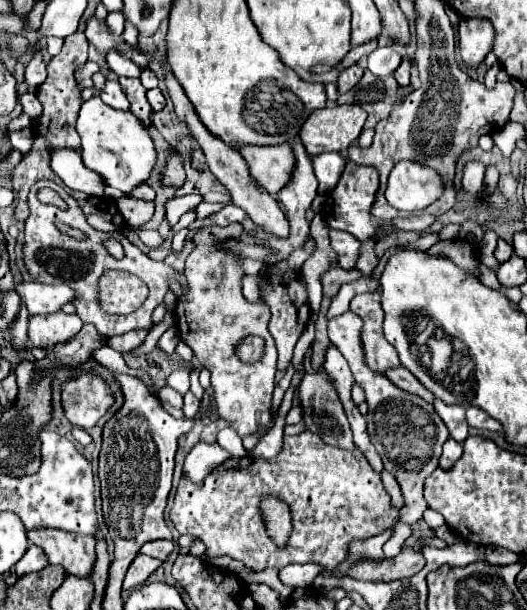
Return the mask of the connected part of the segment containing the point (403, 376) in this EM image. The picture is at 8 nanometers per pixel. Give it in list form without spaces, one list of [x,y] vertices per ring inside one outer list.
[[[399,366],[399,368],[387,370],[385,376],[387,376],[397,388],[401,388],[401,390],[405,390],[405,392],[411,392],[411,394],[417,394],[417,396],[421,396],[421,398],[423,398],[425,402],[429,402],[429,404],[435,402],[435,396],[433,396],[427,388],[423,388],[423,384],[421,384],[419,380],[415,380],[415,376],[413,376],[411,372],[407,372],[407,368]]]

